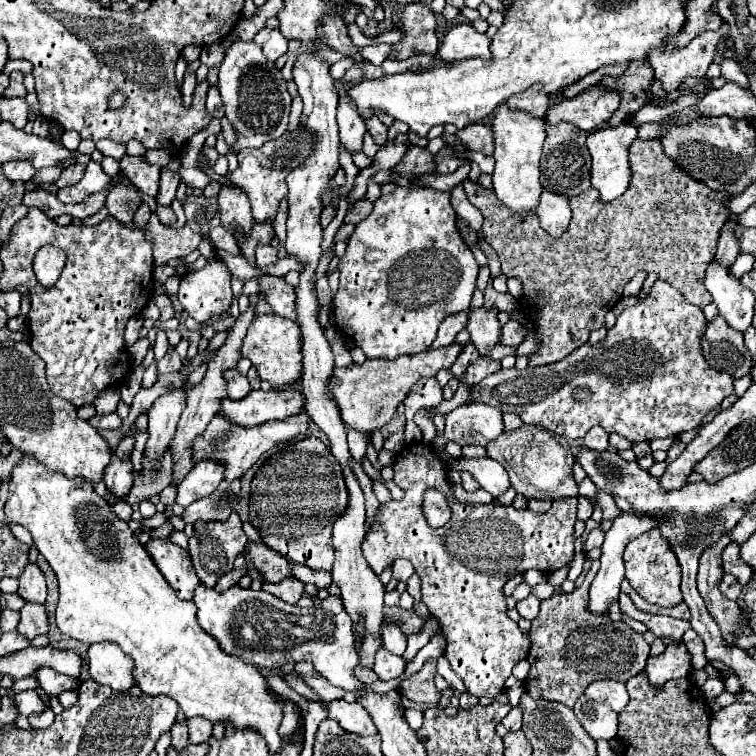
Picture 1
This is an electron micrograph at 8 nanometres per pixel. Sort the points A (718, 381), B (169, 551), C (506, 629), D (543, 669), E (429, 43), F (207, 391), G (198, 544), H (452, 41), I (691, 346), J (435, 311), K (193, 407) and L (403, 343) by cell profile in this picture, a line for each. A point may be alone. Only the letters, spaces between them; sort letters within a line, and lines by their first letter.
A I
B
C
D
E
F K
G
H
J L

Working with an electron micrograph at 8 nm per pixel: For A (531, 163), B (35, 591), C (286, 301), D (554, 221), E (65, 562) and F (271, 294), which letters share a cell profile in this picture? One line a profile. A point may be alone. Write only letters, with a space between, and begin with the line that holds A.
A
B
C F
D
E

